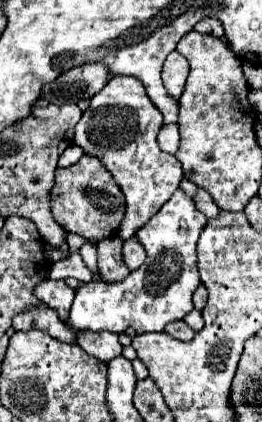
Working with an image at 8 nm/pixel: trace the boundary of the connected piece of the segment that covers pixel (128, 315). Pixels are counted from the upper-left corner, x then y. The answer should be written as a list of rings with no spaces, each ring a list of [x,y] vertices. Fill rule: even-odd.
[[[180,190],[148,220],[136,236],[142,236],[146,248],[146,262],[130,272],[120,282],[92,280],[76,290],[76,298],[70,310],[70,322],[76,330],[110,330],[126,332],[134,326],[138,334],[162,332],[172,320],[182,320],[194,310],[192,294],[200,286],[196,266],[196,242],[206,226],[208,218],[194,206],[194,202]]]

